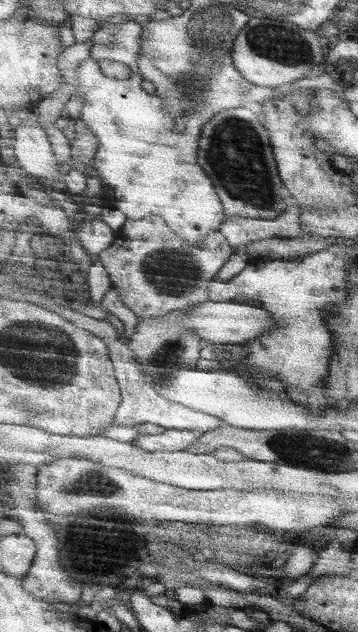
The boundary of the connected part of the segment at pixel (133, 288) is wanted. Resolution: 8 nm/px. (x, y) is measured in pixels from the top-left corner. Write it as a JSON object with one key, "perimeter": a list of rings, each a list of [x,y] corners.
{"perimeter":[[[146,217],[127,223],[119,231],[115,243],[100,254],[110,274],[113,287],[122,295],[122,301],[141,318],[165,316],[190,305],[210,300],[210,285],[218,280],[221,270],[237,253],[221,231],[207,235],[202,244],[194,246],[177,235],[161,217]]]}

